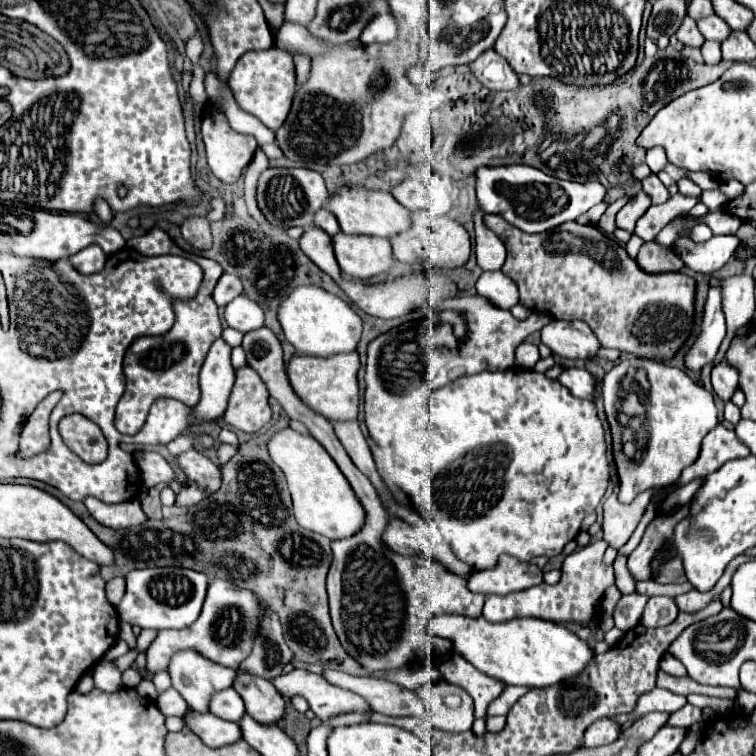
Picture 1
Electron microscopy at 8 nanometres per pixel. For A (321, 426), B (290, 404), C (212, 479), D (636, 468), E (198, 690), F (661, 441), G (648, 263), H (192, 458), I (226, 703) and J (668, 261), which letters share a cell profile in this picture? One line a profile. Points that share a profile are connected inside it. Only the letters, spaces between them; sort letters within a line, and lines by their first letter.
A B
C H
D F
E
G J
I

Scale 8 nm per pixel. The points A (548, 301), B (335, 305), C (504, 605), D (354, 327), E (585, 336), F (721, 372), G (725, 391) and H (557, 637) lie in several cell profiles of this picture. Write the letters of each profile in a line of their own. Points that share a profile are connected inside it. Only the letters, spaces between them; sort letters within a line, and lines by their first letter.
A
B D
C
E
F G
H

